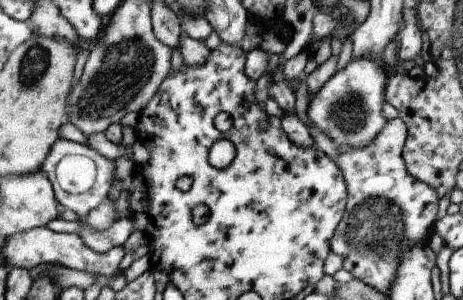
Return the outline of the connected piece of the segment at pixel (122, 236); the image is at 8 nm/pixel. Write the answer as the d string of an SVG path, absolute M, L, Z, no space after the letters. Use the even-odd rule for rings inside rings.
M120 220L118 223L118 227L114 230L105 230L104 232L94 230L93 227L89 225L82 224L79 221L81 226L86 229L81 238L85 241L85 244L91 248L91 250L95 250L99 254L108 253L112 248L121 247L122 244L127 242L127 238L133 234L135 231L136 224L133 222L129 223L123 220Z

